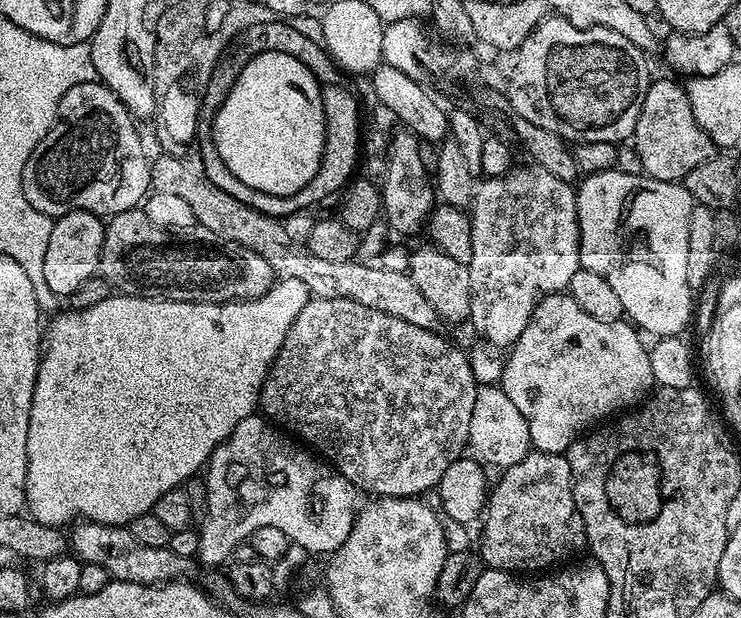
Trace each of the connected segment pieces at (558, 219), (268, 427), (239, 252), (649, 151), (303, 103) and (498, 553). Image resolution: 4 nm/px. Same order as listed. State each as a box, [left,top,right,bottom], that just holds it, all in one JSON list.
[[468,164,581,348],[200,414,358,554],[98,207,274,304],[631,78,718,181],[212,52,324,196],[478,450,588,574]]

